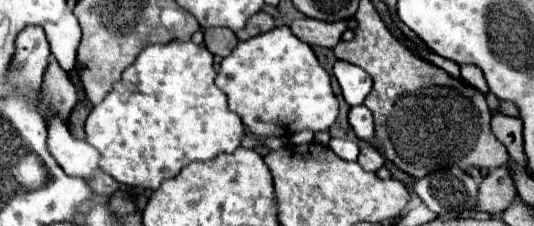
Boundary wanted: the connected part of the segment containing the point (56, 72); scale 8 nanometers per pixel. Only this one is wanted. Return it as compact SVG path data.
M51 60L45 70L43 90L45 98L51 102L51 110L55 114L61 114L61 118L69 118L69 112L77 104L77 92L57 60Z

